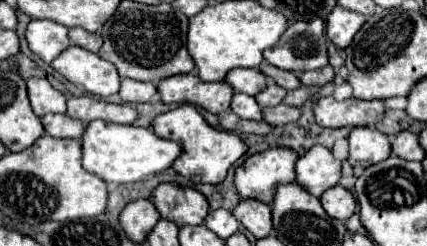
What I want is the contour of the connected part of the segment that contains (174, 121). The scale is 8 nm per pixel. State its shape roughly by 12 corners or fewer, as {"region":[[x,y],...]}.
{"region":[[183,104],[155,134],[185,154],[173,168],[193,184],[221,184],[247,152],[239,134]]}

